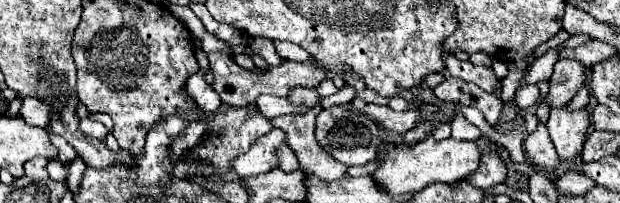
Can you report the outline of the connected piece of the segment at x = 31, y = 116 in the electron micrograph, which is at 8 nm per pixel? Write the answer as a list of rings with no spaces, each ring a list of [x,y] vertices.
[[[24,97],[22,99],[22,107],[20,107],[20,115],[26,119],[28,125],[48,127],[50,125],[50,117],[52,117],[52,109],[40,99]]]

